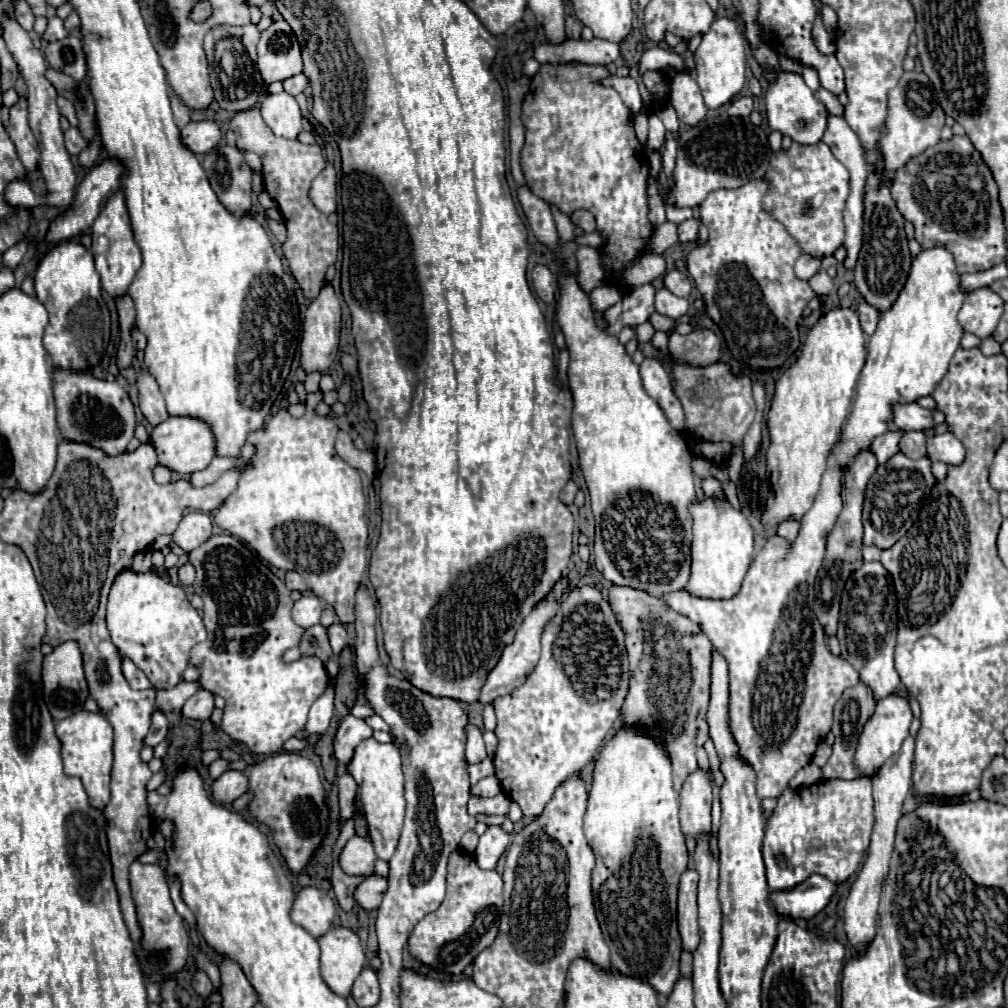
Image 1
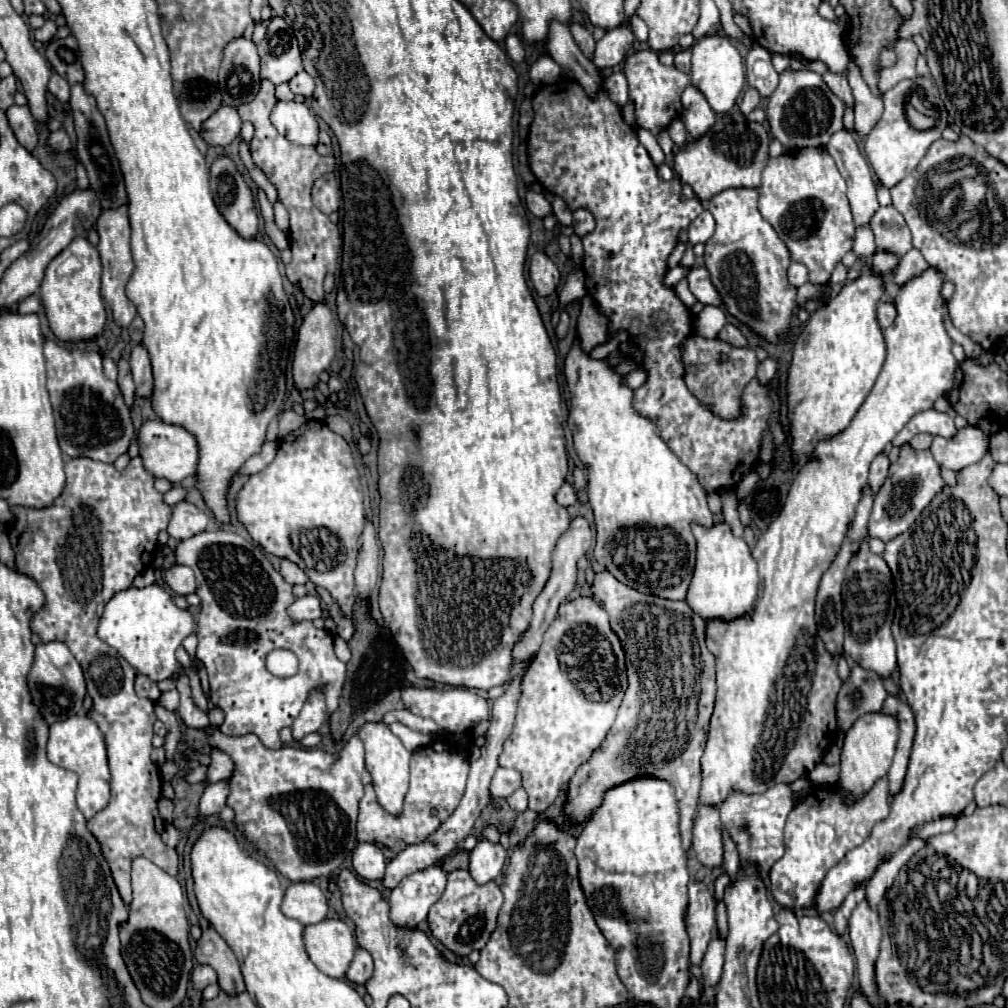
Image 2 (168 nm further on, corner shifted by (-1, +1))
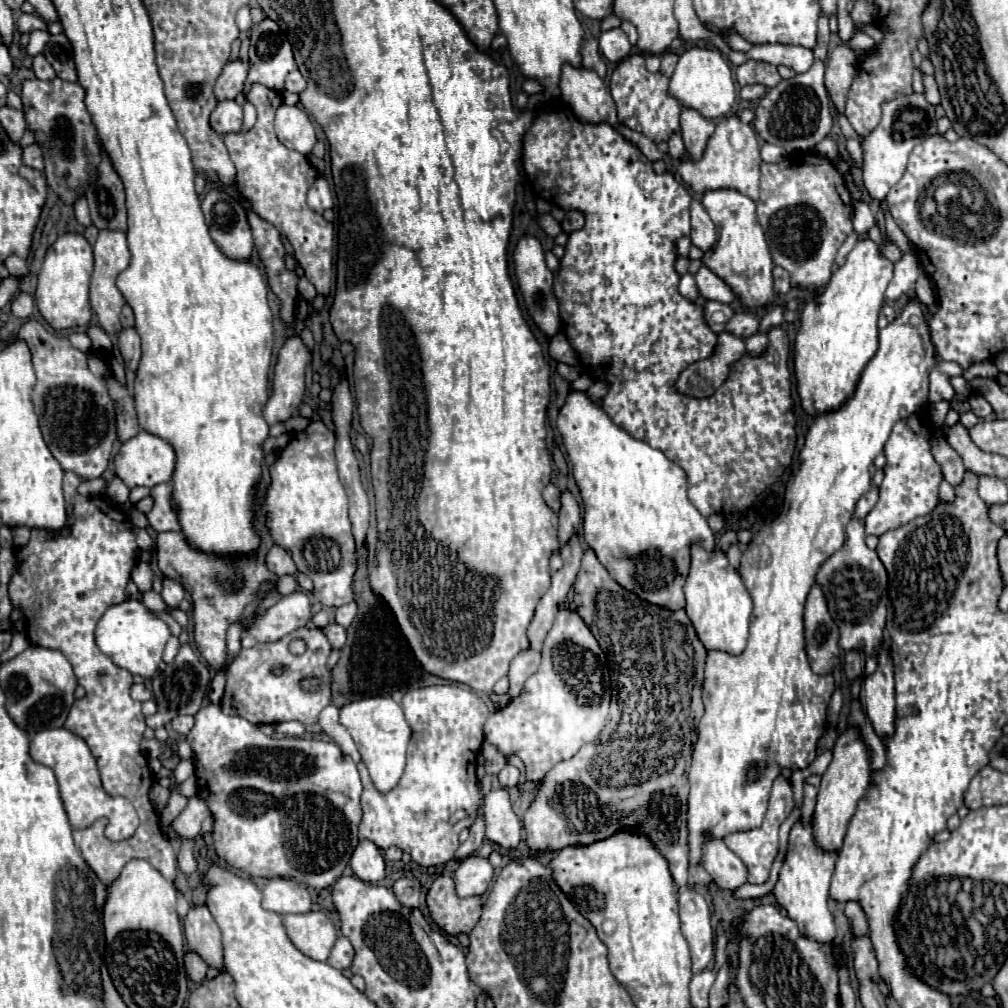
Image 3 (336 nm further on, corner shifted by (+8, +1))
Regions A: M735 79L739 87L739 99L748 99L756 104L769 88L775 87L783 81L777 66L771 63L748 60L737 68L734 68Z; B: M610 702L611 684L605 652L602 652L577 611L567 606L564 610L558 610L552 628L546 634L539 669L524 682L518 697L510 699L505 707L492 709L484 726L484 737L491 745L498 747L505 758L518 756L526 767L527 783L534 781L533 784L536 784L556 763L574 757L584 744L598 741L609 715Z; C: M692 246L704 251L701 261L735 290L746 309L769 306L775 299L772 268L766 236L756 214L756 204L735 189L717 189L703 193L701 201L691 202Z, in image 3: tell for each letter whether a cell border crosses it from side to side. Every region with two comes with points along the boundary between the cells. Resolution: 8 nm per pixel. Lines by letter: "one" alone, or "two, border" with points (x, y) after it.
A: two, border (739, 87), (745, 84), (760, 82), (768, 88)
B: one
C: two, border (701, 201), (703, 209), (717, 229), (716, 241), (704, 252)

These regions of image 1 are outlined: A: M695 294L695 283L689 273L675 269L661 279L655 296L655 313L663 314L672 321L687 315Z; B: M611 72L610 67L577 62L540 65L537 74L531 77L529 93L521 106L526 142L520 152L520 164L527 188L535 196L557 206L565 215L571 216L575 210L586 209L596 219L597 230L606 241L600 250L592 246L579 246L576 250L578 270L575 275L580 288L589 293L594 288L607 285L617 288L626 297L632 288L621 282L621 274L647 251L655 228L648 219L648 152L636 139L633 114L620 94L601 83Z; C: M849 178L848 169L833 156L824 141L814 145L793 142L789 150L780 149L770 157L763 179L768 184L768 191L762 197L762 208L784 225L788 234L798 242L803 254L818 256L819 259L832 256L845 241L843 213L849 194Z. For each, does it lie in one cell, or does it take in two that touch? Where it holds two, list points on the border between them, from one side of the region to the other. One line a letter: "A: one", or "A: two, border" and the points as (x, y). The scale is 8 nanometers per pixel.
A: two, border (661, 284), (676, 295), (691, 300)
B: two, border (599, 250), (601, 267), (605, 284)
C: one

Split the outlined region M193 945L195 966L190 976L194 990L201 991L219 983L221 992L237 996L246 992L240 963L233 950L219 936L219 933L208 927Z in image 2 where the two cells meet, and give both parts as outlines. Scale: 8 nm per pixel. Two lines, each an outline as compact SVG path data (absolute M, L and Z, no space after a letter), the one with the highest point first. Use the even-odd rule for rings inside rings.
M208 927L193 945L195 963L210 965L218 976L221 992L229 996L237 996L246 992L240 963L233 950L219 936L219 933Z
M195 963L190 976L190 984L194 990L201 991L218 982L217 972L210 965Z

